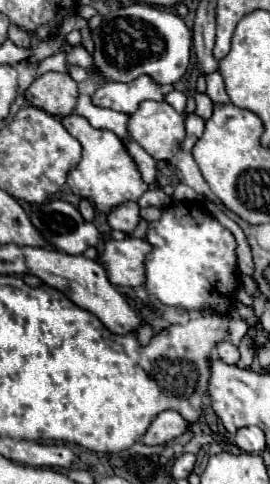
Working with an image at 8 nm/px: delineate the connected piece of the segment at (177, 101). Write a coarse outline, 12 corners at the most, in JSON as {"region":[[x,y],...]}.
{"region":[[168,89],[164,101],[178,113],[186,109],[186,95],[176,89]]}

